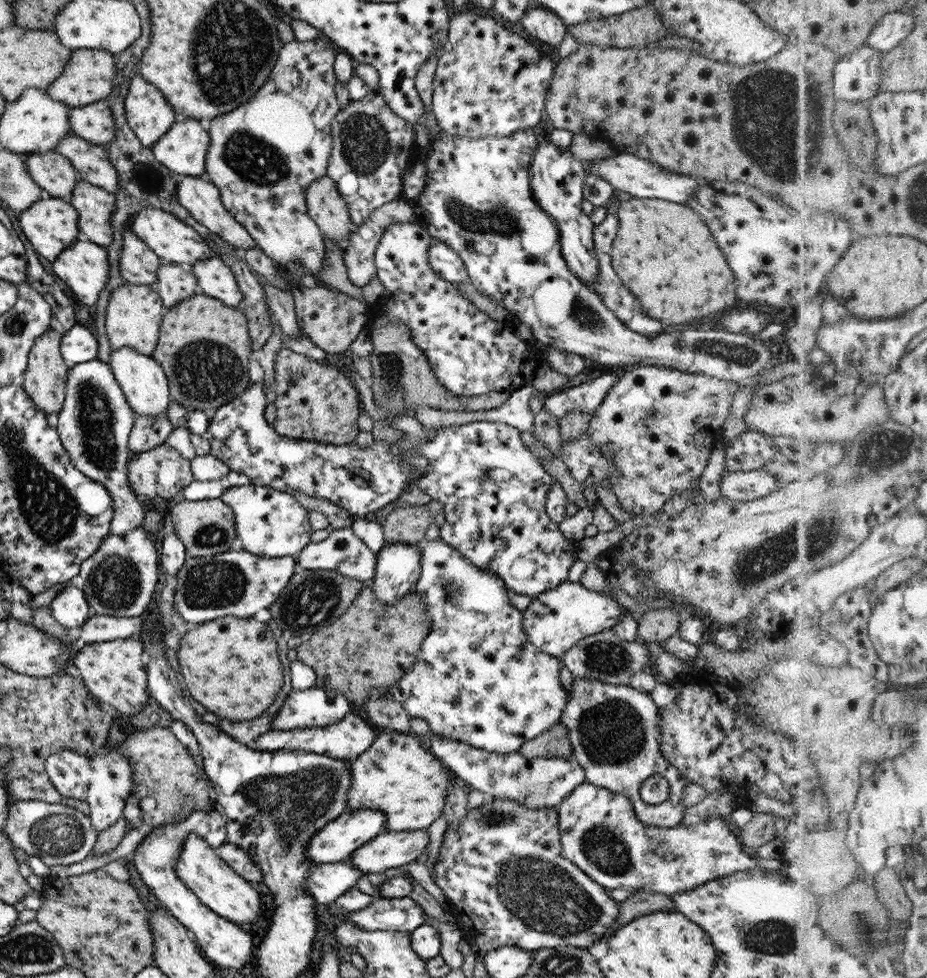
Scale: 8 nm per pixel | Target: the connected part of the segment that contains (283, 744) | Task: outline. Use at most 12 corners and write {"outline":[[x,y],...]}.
{"outline":[[349,713],[325,726],[265,732],[257,752],[303,751],[351,761],[378,730]]}

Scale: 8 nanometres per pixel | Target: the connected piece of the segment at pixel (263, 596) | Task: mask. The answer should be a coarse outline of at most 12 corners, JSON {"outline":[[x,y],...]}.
{"outline":[[293,556],[189,557],[173,608],[185,622],[249,618],[287,586]]}

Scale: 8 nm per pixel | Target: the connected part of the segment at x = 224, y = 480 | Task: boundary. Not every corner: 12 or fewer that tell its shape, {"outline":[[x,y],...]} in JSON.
{"outline":[[229,471],[215,481],[192,480],[180,494],[189,501],[220,499],[227,488],[250,482]]}

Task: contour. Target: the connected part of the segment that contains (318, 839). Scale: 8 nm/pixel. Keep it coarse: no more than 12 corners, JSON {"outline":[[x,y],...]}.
{"outline":[[352,810],[308,838],[314,864],[345,861],[385,832],[380,810]]}

